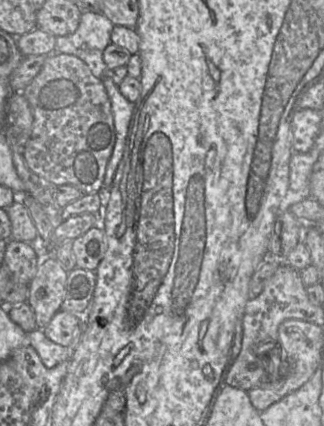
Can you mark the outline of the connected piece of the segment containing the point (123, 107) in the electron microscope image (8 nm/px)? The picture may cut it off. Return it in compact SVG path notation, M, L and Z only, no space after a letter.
M111 77L100 79L103 81L111 101L116 131L113 153L108 162L103 182L104 188L112 188L118 165L123 157L128 128L134 113L134 104L121 94L118 86L113 82Z

